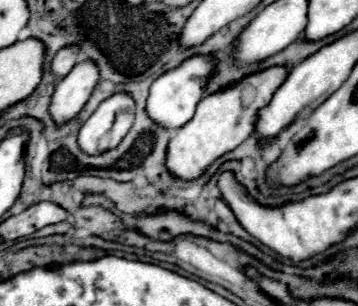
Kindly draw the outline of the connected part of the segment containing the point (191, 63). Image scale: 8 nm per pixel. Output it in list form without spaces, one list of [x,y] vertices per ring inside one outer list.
[[[212,53],[210,55],[192,55],[186,61],[182,61],[178,67],[162,73],[150,87],[150,97],[146,103],[146,111],[148,111],[150,119],[166,129],[180,129],[182,125],[186,125],[194,117],[198,101],[206,95],[208,77],[212,77],[216,65],[218,65],[218,59]]]

